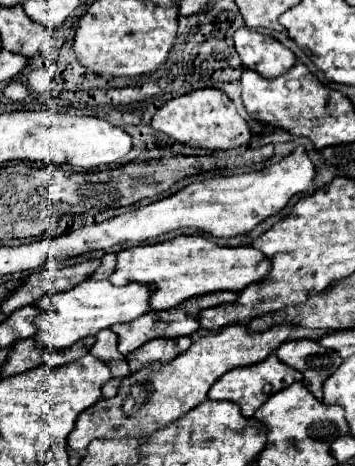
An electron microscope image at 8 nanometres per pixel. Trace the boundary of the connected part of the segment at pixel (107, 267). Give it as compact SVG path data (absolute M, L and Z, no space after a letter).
M104 254L100 268L92 274L92 278L96 278L96 280L108 280L114 270L116 270L116 254Z

